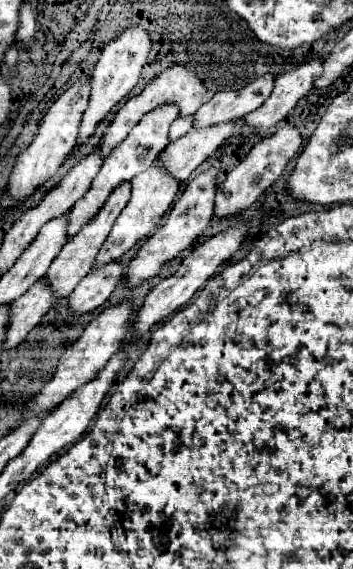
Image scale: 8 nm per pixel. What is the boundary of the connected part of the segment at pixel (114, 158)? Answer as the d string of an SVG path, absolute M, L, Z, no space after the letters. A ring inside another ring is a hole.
M162 105L162 107L146 113L144 119L130 131L130 135L110 153L110 157L104 161L100 173L94 177L90 191L80 201L76 201L76 205L70 211L68 225L66 225L66 241L70 241L76 231L80 231L88 221L92 221L92 217L98 213L100 207L104 207L104 201L108 201L108 197L112 195L112 189L116 189L116 185L120 185L124 181L132 181L132 177L136 177L136 173L142 173L144 169L148 169L154 163L158 153L162 153L164 147L170 143L168 129L170 129L170 123L176 119L176 115L178 115L178 111L174 105Z

